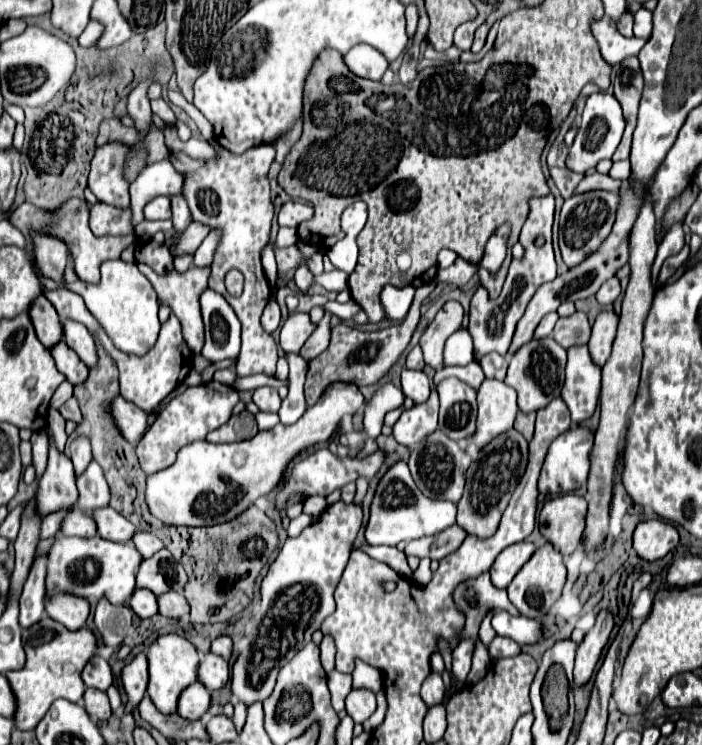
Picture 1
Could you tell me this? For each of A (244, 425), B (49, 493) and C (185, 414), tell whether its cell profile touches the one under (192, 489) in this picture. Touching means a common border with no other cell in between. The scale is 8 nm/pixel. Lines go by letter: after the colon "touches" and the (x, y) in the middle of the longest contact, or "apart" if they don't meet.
A: touches (231, 442)
B: apart
C: touches (176, 456)

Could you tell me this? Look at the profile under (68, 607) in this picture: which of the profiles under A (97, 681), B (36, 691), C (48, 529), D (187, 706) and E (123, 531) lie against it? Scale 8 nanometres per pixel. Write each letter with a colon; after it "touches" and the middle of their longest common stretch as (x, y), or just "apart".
A: apart
B: touches (63, 624)
C: apart
D: apart
E: apart

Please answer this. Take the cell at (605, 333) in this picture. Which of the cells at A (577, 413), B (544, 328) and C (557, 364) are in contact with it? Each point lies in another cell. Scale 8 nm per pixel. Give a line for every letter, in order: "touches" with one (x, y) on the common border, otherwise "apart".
A: touches (591, 357)
B: apart
C: apart

